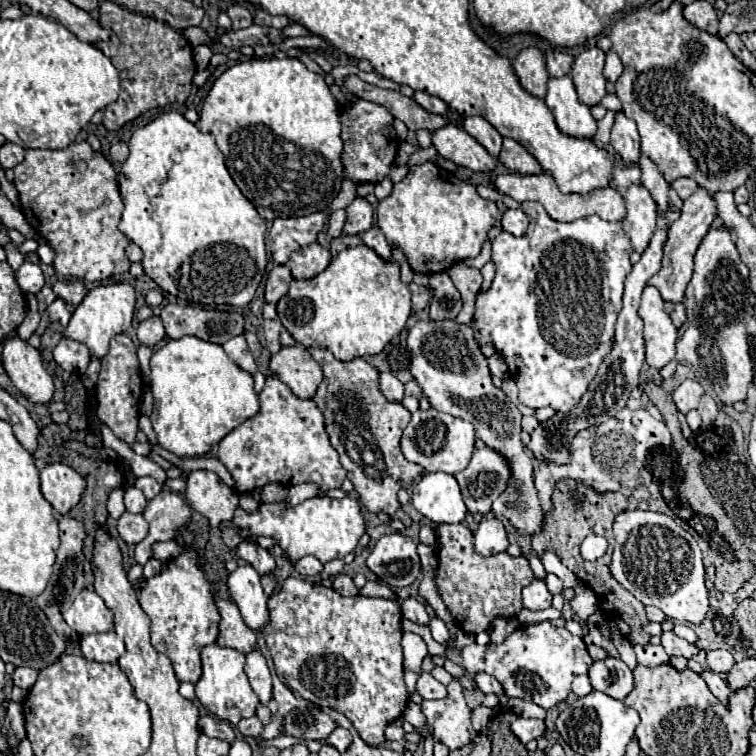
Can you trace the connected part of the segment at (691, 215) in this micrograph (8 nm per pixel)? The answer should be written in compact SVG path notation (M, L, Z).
M699 188L693 196L689 196L683 202L681 216L669 228L669 238L667 238L665 254L663 254L663 268L649 282L651 286L655 286L661 292L665 302L681 302L683 300L687 282L691 280L691 274L693 274L695 250L699 248L699 242L705 238L705 234L707 234L709 226L713 224L713 220L715 220L715 200L705 188Z

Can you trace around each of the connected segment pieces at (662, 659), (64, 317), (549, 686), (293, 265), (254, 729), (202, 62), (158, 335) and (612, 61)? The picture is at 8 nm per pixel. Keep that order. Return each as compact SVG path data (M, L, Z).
M633 644L633 650L635 650L637 662L641 666L655 668L655 666L661 666L661 664L667 664L669 662L669 656L667 656L667 652L663 650L661 644L655 644L655 646L639 646L639 644Z
M57 298L53 304L49 304L47 312L49 312L49 318L51 318L53 322L59 322L59 324L63 324L63 326L67 326L67 322L69 322L69 318L71 318L71 310L69 310L67 304L65 304L63 300L59 300L59 298Z
M551 620L519 626L501 644L489 642L485 646L479 646L477 642L473 642L471 646L463 648L461 658L463 668L469 674L491 674L505 688L507 696L531 700L545 710L563 702L571 692L573 678L579 674L587 674L589 666L593 664L585 642L573 636L567 628L553 626Z
M315 242L301 250L295 250L287 264L293 278L305 280L305 278L313 278L321 274L329 266L329 262L331 262L331 252Z
M251 716L251 718L243 718L237 722L237 730L243 734L243 736L261 736L263 732L263 724L257 716Z
M205 44L193 48L193 58L195 58L195 64L197 64L199 68L207 68L211 56L213 56L213 52L211 52L211 48L205 46Z
M151 316L151 318L143 320L137 326L137 338L139 338L139 342L147 344L149 348L153 344L157 344L163 336L165 336L165 328L163 328L163 322L161 322L159 316Z
M607 52L607 60L605 60L605 70L603 70L605 78L607 78L609 82L615 82L615 80L617 80L617 78L621 76L621 72L623 72L623 64L621 64L619 56L617 56L615 52Z

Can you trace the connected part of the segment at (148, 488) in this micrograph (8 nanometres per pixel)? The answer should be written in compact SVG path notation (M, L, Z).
M145 476L145 478L137 478L137 480L135 480L135 486L147 496L147 500L155 498L155 496L161 492L161 488L163 488L155 478L149 478L149 476Z

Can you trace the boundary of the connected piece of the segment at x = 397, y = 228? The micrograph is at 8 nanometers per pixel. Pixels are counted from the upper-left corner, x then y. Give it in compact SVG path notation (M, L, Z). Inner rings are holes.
M425 162L419 166L409 166L407 176L393 184L393 192L383 198L377 206L377 226L383 230L387 242L391 246L397 246L413 272L419 274L439 274L447 272L451 264L465 260L465 258L475 258L481 252L483 242L487 240L487 232L494 226L495 220L499 220L501 212L493 200L485 200L477 194L477 186L459 180L453 172L439 168L433 162Z

